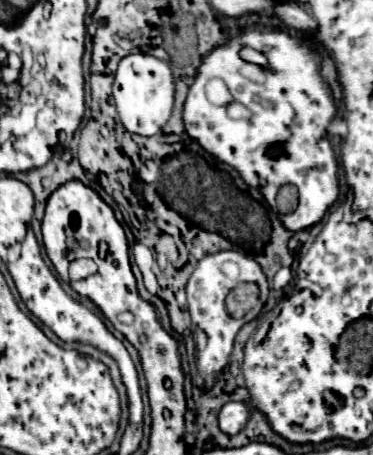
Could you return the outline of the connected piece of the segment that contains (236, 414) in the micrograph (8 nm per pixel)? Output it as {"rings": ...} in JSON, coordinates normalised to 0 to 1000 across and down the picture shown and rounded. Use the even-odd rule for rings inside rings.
{"rings":[[[617,881],[590,899],[584,912],[584,930],[590,943],[606,956],[633,956],[654,943],[670,916],[670,899],[660,895],[660,886],[641,881]]]}

